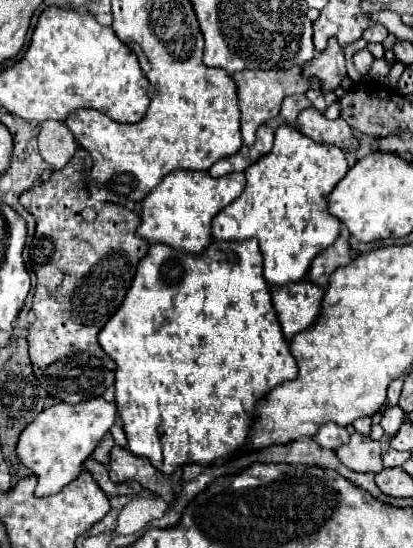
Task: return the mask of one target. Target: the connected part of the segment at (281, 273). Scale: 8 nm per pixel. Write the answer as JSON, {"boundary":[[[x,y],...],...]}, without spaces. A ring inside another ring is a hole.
{"boundary":[[[283,124],[275,132],[275,146],[269,154],[261,156],[249,170],[245,170],[247,186],[243,194],[233,200],[233,204],[225,206],[213,218],[213,238],[215,240],[249,240],[257,238],[261,252],[263,252],[263,268],[265,280],[269,286],[287,286],[291,282],[301,282],[307,276],[309,262],[325,248],[329,248],[337,236],[341,222],[333,218],[327,210],[327,198],[337,182],[347,174],[347,160],[345,154],[331,144],[319,144],[309,140],[297,128]]]}

